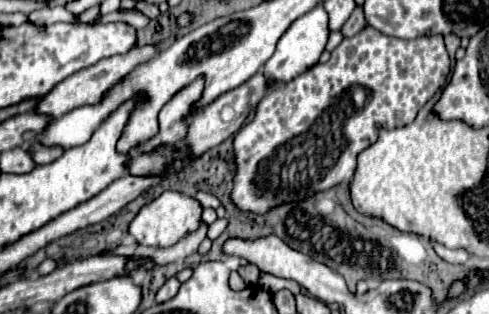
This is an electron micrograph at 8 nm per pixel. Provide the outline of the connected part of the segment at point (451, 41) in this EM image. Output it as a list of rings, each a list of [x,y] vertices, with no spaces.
[[[450,34],[450,36],[446,36],[446,38],[444,38],[444,44],[451,60],[451,65],[455,65],[455,54],[458,46],[460,46],[460,38],[458,38],[458,36],[454,36],[454,34]]]

